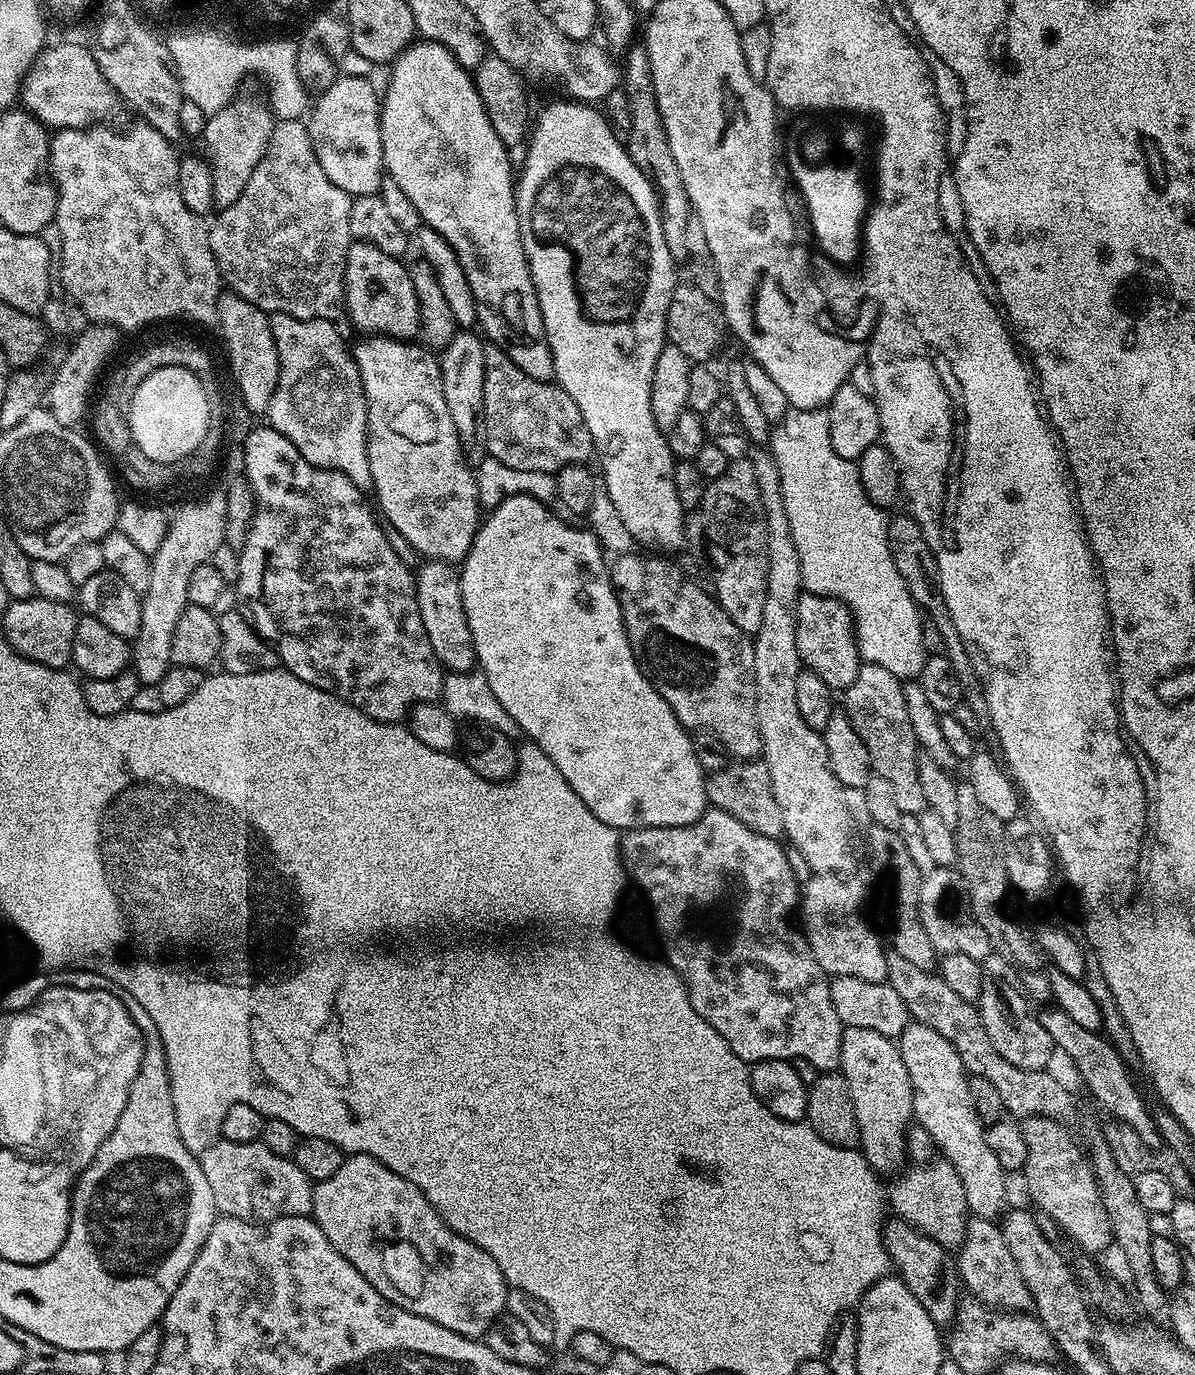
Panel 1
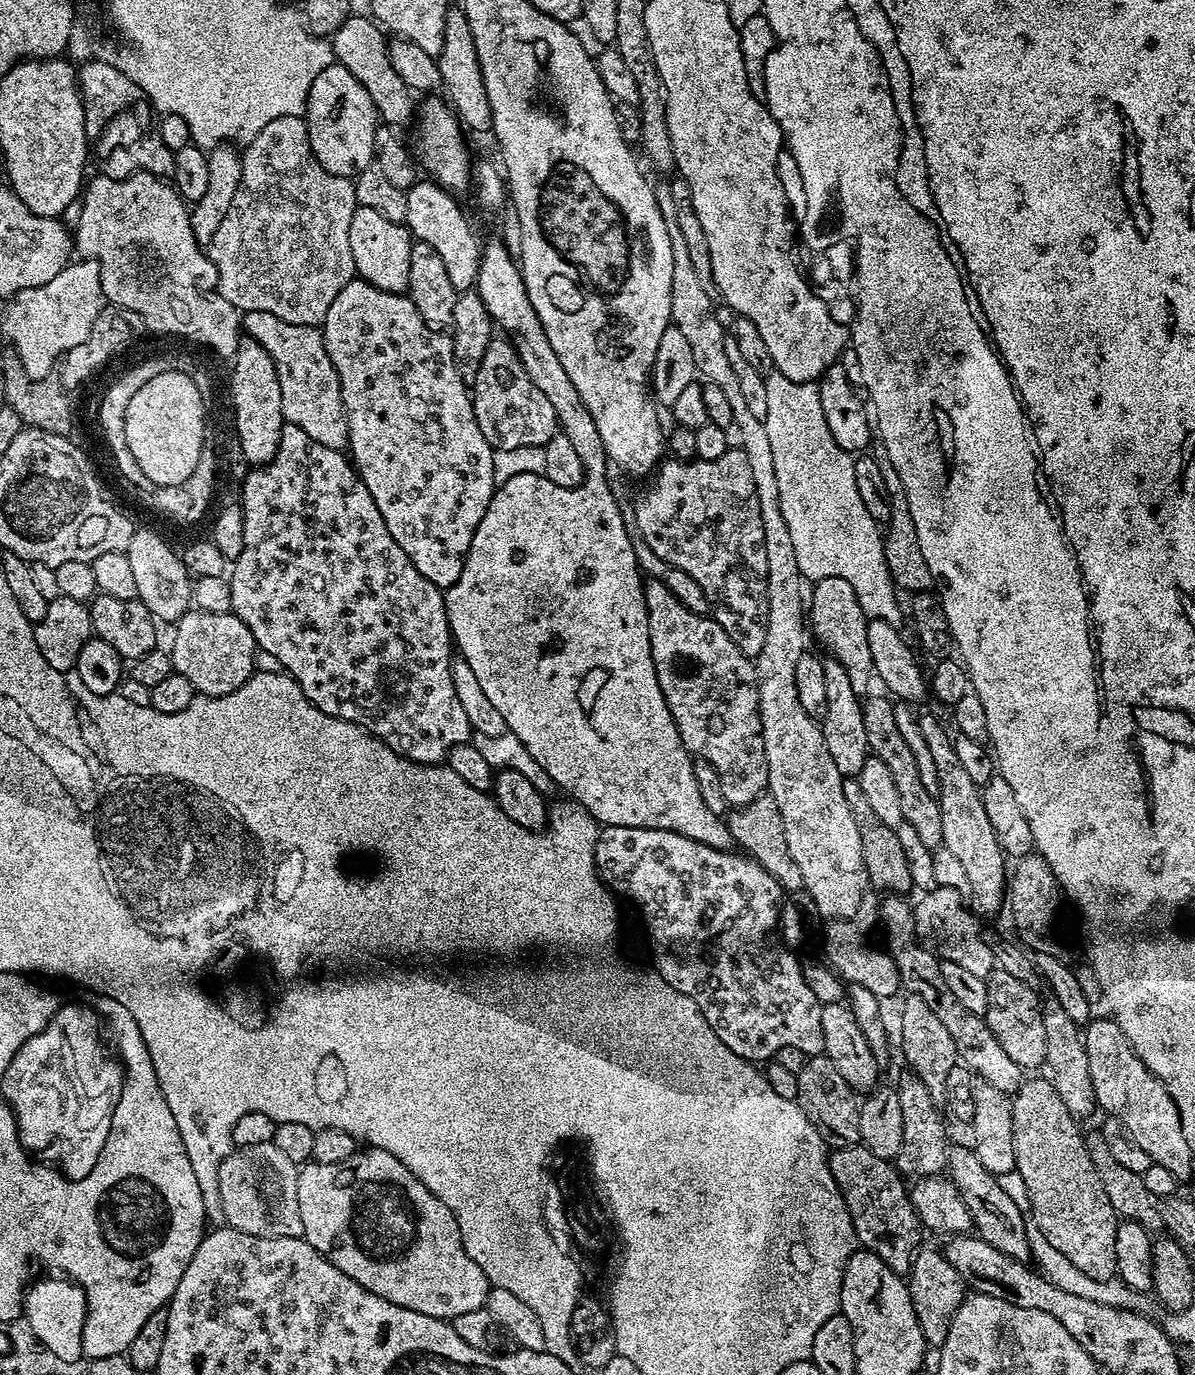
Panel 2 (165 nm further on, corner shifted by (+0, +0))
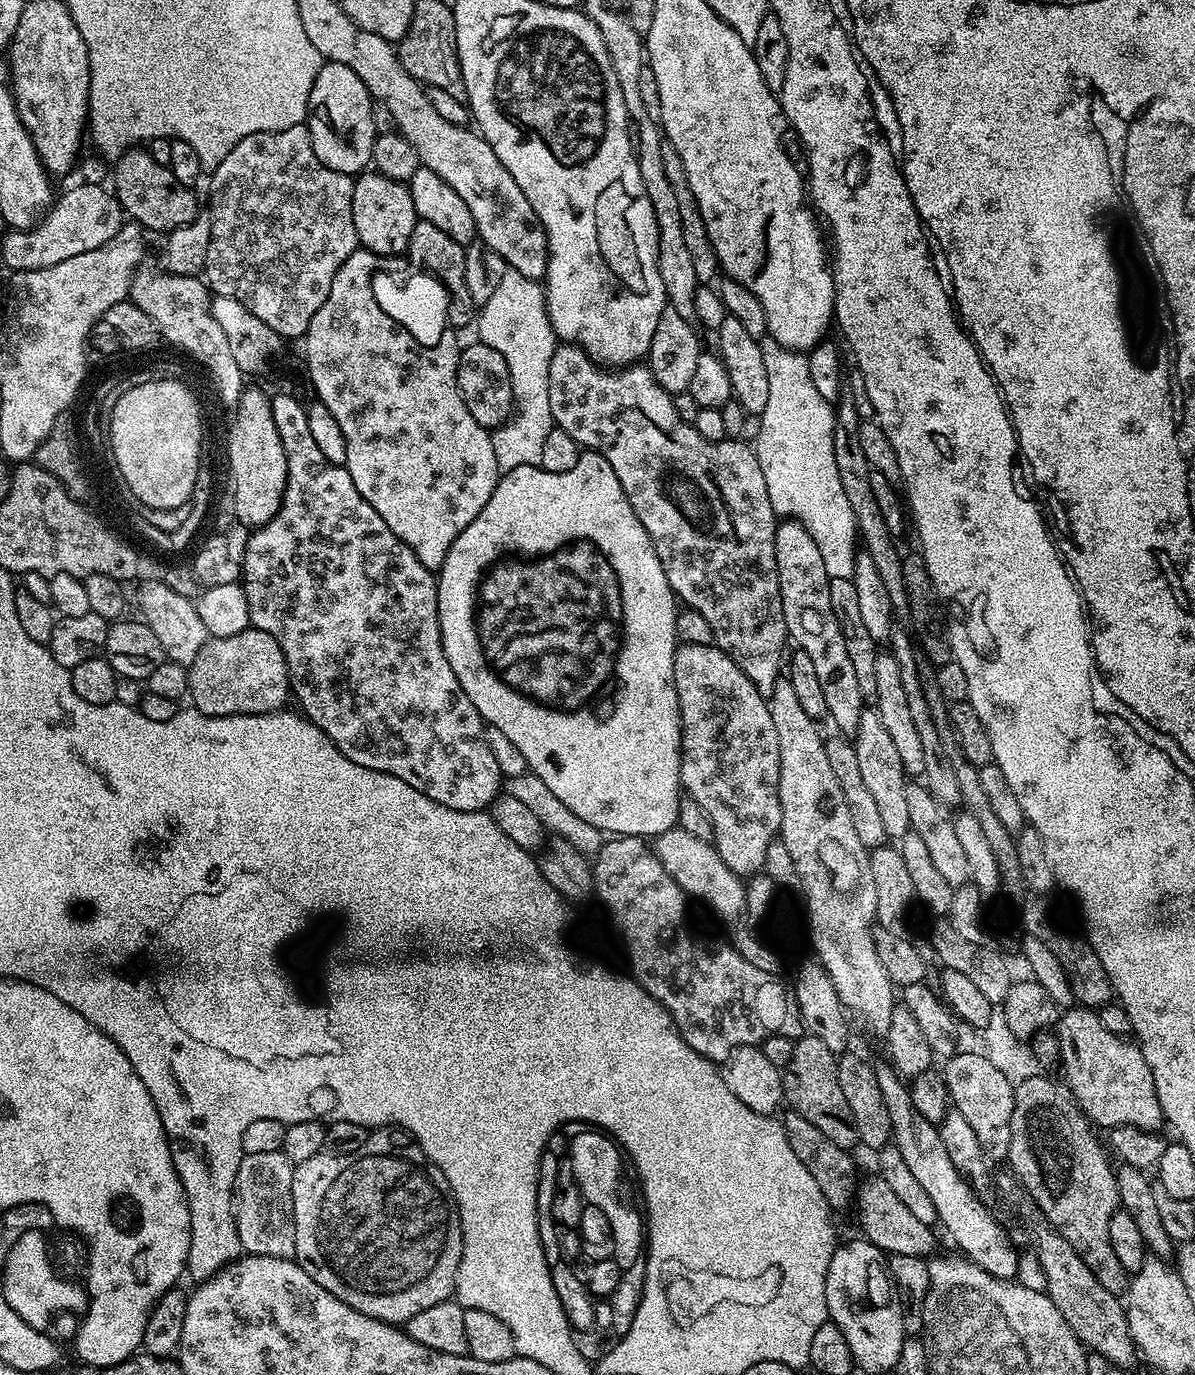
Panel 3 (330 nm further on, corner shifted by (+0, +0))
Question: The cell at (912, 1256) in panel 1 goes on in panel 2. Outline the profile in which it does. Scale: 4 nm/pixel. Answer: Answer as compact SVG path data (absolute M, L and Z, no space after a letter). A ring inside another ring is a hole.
M852 1145L848 1148L840 1148L835 1149L830 1155L829 1155L829 1164L831 1166L831 1173L834 1174L835 1178L835 1184L838 1186L840 1193L843 1196L843 1200L846 1202L848 1213L851 1216L851 1224L854 1226L855 1230L855 1236L857 1243L867 1252L872 1252L874 1254L877 1254L892 1270L894 1270L895 1273L898 1273L900 1275L907 1275L909 1269L912 1265L912 1258L915 1253L915 1250L919 1247L919 1242L922 1234L924 1235L923 1227L920 1223L920 1217L917 1215L917 1213L913 1210L911 1206L911 1199L909 1196L909 1193L907 1192L908 1188L903 1180L903 1177L898 1173L897 1168L895 1165L888 1160L884 1160L877 1156L876 1154L870 1153L870 1150L865 1147L864 1145Z

